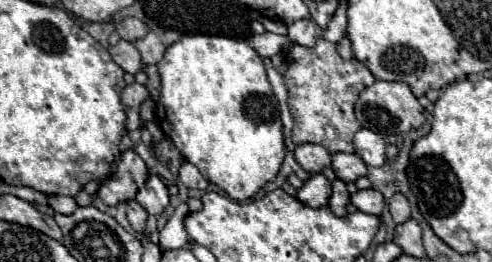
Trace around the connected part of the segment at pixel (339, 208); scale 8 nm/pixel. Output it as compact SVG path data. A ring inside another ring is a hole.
M335 180L333 182L333 194L331 194L331 198L329 198L329 208L331 208L331 212L335 214L335 216L345 216L347 214L347 204L349 204L349 200L351 200L351 196L349 196L349 192L347 192L347 188L345 188L345 182L343 180Z

